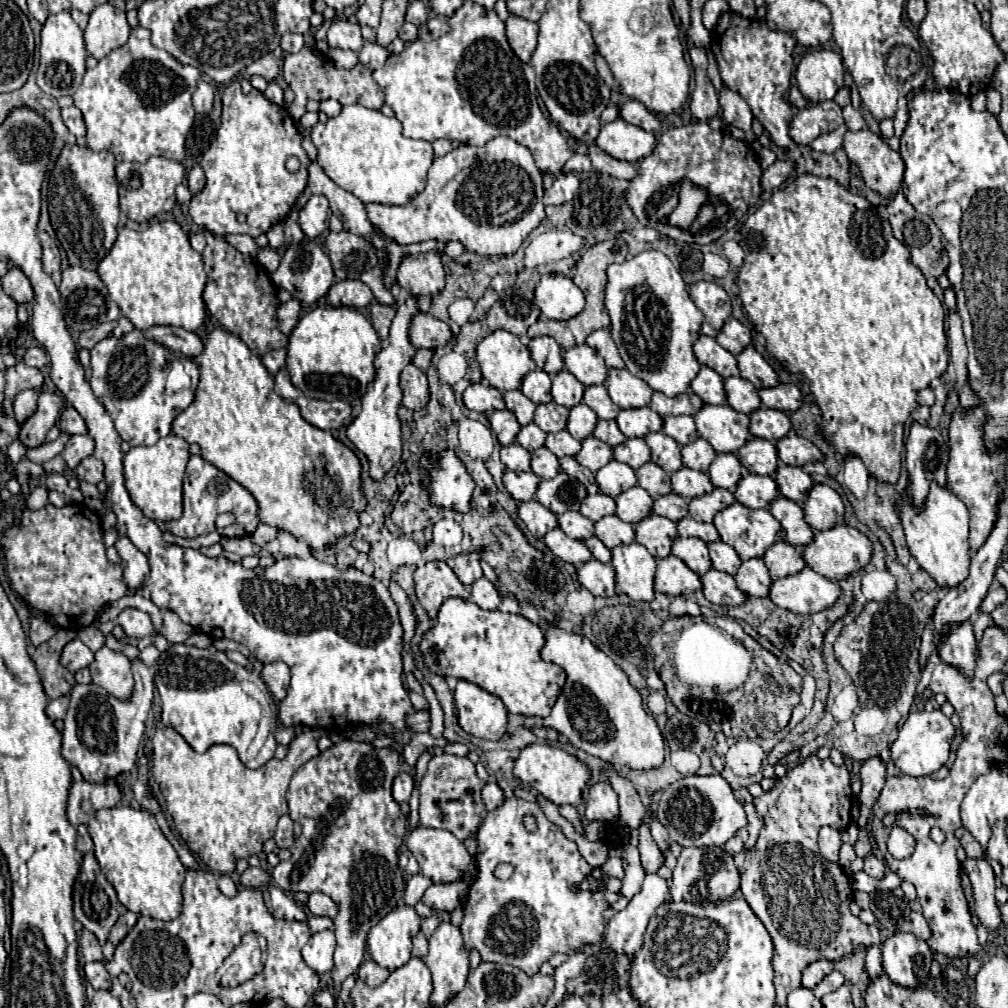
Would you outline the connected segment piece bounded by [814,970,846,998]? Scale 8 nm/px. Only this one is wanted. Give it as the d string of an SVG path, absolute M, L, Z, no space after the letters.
M834 970L834 972L830 972L830 974L828 974L828 976L814 988L814 994L816 994L818 998L822 998L824 994L838 990L844 982L846 982L846 978L844 978L838 970Z

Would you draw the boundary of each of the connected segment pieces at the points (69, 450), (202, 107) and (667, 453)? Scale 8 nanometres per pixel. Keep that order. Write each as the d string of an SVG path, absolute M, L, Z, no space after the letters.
M88 434L70 436L70 440L68 440L68 444L66 444L64 452L62 452L62 458L68 464L68 468L74 470L78 466L78 462L88 458L92 452L94 452L94 440Z
M198 80L196 92L192 94L192 102L194 102L194 110L200 114L208 114L212 110L212 102L214 102L214 92L212 86L204 80Z
M662 432L646 434L644 440L652 450L652 462L656 462L662 470L672 474L672 472L676 472L676 468L682 468L680 444L676 440L672 440L670 436L666 436Z

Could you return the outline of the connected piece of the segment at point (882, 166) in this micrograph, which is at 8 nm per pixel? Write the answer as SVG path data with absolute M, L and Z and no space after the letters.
M868 128L858 130L858 132L850 132L848 130L846 136L844 136L844 150L846 150L850 162L854 162L860 168L866 186L870 186L874 192L878 192L886 200L892 200L900 192L900 188L902 188L902 174L904 174L904 160L900 158L898 152L894 152L882 140L882 136L870 132Z

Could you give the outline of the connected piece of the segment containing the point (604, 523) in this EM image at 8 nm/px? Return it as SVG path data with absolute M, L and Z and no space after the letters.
M604 516L598 522L594 522L596 532L594 536L602 540L608 548L620 546L620 544L630 544L634 542L634 526L622 522L618 516Z

